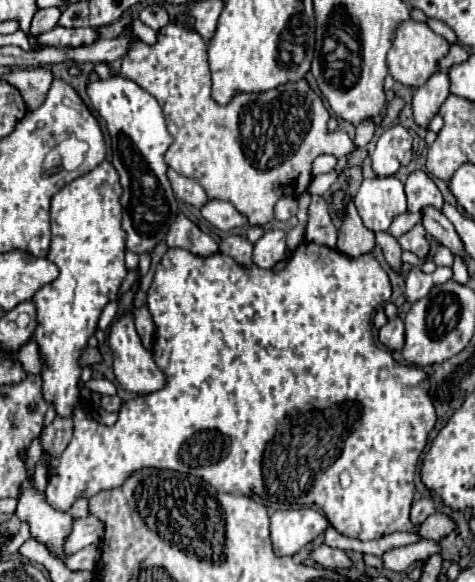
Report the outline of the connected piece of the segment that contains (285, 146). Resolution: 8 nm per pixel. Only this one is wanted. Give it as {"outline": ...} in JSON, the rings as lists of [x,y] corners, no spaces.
{"outline":[[[178,21],[158,29],[158,39],[154,45],[146,45],[144,41],[136,39],[122,57],[120,73],[134,79],[134,83],[138,83],[160,103],[166,117],[166,127],[174,137],[174,143],[166,151],[166,163],[176,173],[196,179],[204,187],[208,199],[232,203],[248,217],[248,223],[272,221],[274,205],[282,195],[300,197],[310,185],[312,161],[318,155],[330,153],[334,157],[344,157],[356,149],[344,131],[338,129],[328,133],[326,125],[330,113],[322,99],[310,89],[306,79],[294,83],[288,81],[262,93],[236,93],[228,105],[218,105],[210,93],[212,81],[208,69],[208,43],[194,29],[188,29]]]}

